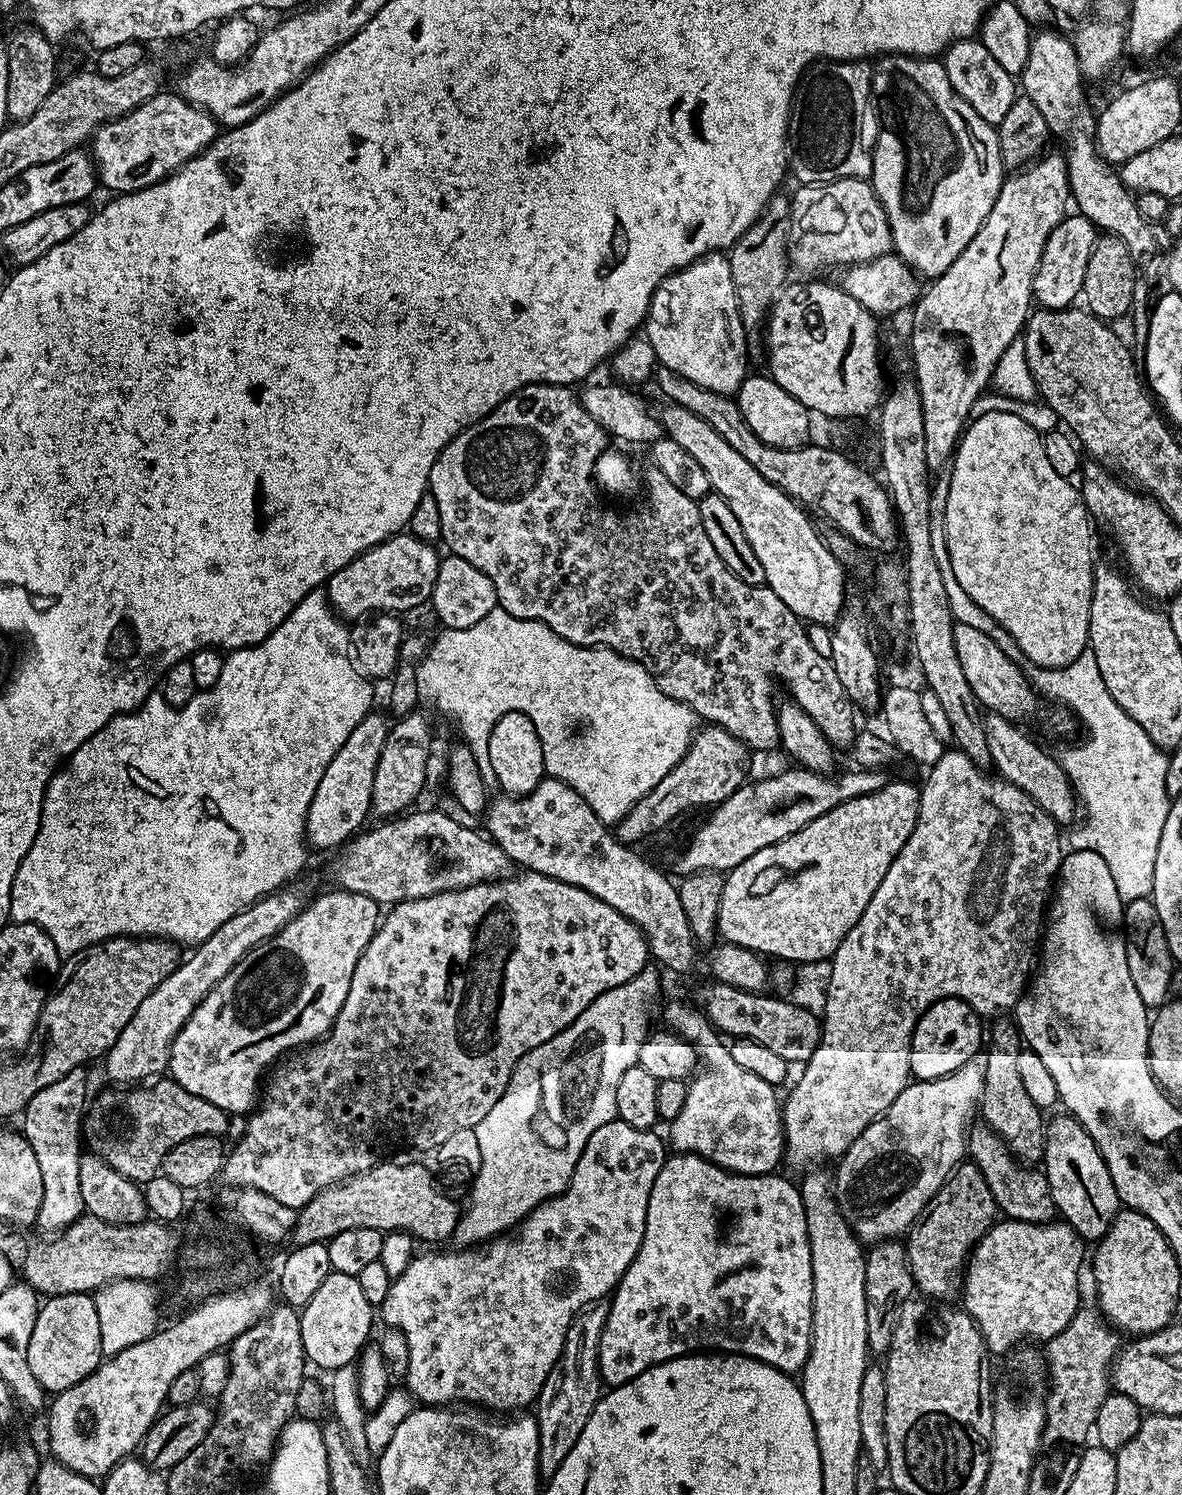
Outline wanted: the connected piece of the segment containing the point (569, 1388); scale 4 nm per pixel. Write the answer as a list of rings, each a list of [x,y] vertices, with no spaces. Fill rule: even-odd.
[[[604,1302],[589,1304],[577,1314],[566,1330],[562,1354],[536,1398],[534,1415],[538,1422],[538,1466],[541,1477],[551,1477],[558,1466],[566,1462],[566,1454],[574,1450],[578,1434],[582,1434],[594,1406],[600,1401],[602,1381],[598,1354],[607,1317],[608,1304]]]

